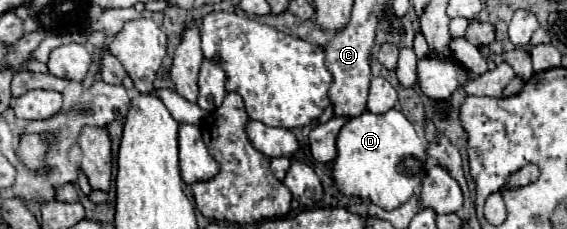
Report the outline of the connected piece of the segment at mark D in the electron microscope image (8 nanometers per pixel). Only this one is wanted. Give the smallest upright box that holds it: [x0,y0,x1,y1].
[333,108,425,210]

